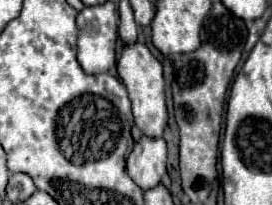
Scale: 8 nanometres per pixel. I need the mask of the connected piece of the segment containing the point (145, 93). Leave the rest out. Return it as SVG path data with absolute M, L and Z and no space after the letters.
M134 43L124 47L120 61L118 61L118 75L128 89L132 101L134 123L142 131L144 137L162 137L164 127L168 123L168 111L164 101L164 79L162 79L162 65L160 61L148 51L146 45Z

